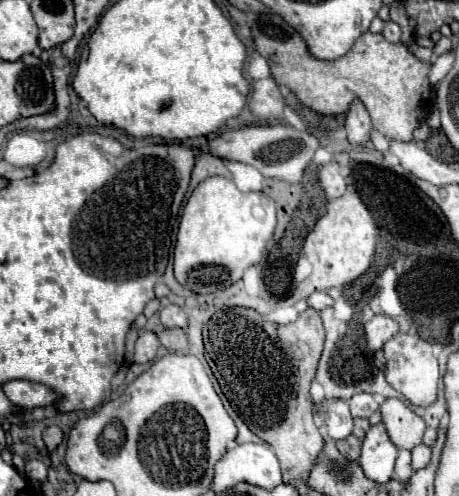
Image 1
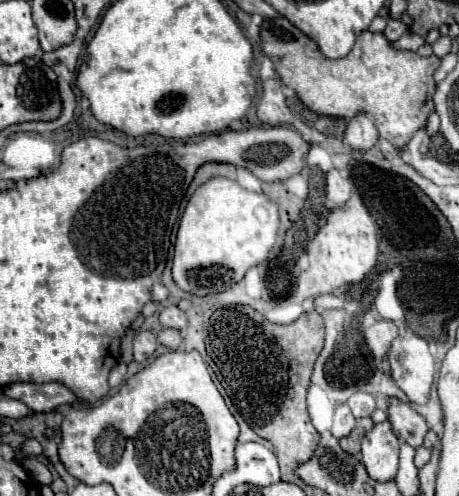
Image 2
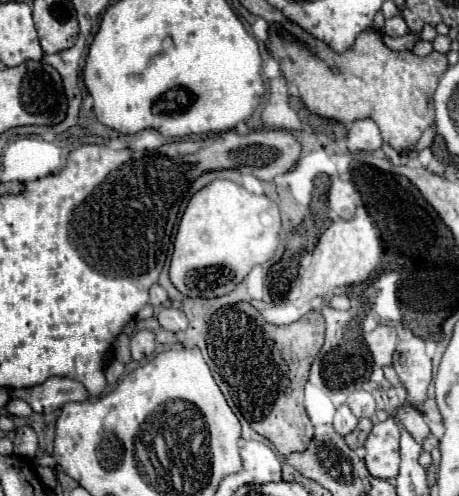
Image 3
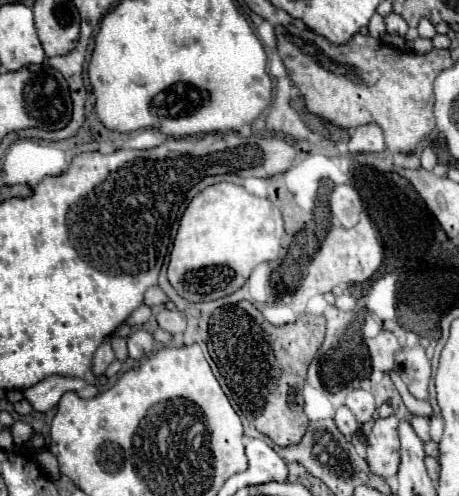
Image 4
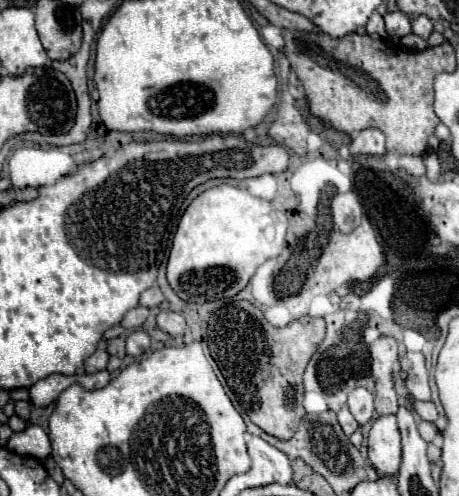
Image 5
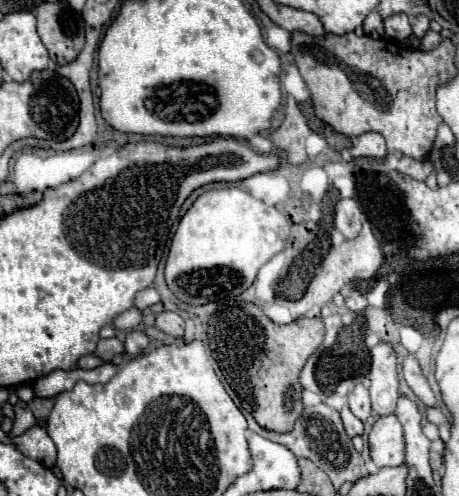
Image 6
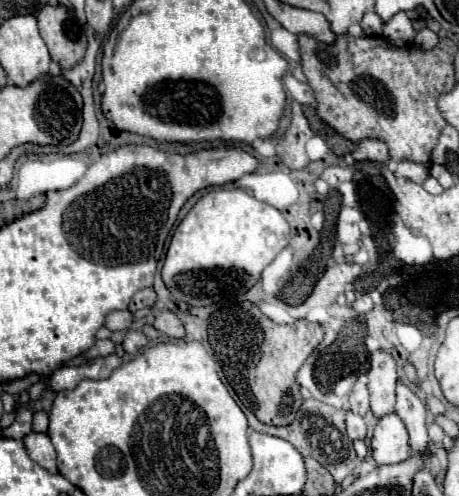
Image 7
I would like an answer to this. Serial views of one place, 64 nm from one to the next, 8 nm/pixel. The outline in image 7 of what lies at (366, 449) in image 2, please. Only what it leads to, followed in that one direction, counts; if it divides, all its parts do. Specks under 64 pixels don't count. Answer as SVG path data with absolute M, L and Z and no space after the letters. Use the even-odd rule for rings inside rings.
M394 412L378 420L372 436L372 452L378 464L398 464L410 456L408 430Z

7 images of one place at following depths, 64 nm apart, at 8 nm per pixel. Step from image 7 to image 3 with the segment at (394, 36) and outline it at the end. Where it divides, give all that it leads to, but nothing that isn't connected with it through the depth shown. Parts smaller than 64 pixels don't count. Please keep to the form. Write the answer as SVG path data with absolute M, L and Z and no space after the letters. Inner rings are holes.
M402 16L388 18L386 24L384 24L384 34L388 34L388 36L404 36L404 34L408 34L408 26L402 20Z

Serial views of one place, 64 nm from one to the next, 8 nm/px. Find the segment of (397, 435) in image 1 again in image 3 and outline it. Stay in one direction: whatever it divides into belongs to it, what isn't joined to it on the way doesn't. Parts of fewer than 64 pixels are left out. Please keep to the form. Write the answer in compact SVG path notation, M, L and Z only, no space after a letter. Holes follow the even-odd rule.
M402 406L396 414L394 414L394 418L396 420L400 420L404 426L406 426L406 430L418 440L418 442L424 442L424 438L428 436L428 424L426 424L426 420L424 420L424 416L422 416L422 412L420 410L416 410L416 408L412 408L412 406Z

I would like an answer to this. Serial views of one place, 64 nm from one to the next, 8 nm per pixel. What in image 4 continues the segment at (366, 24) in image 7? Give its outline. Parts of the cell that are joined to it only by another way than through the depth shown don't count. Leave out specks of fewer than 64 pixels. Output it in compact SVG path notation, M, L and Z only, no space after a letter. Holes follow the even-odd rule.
M374 14L370 24L368 24L368 34L370 36L376 36L378 40L386 36L386 26L384 26L384 18L380 14Z

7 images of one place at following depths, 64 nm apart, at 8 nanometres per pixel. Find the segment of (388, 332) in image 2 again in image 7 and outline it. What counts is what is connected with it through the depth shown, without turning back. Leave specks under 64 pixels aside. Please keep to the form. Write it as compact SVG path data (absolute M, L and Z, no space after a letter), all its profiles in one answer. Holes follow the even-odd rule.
M382 350L372 352L368 370L368 390L370 390L370 408L376 418L394 412L396 378L398 372L394 358Z

